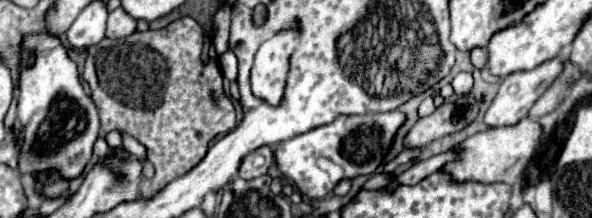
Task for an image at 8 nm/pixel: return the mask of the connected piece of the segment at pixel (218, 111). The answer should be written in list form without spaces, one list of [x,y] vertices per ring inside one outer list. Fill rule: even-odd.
[[[185,16],[185,18],[179,18],[175,22],[171,22],[169,26],[161,28],[161,30],[147,30],[147,32],[133,32],[131,36],[127,38],[103,38],[99,44],[91,46],[87,50],[87,62],[85,62],[85,70],[83,70],[83,78],[87,80],[87,84],[91,86],[91,98],[99,110],[99,118],[101,118],[101,130],[103,132],[109,132],[109,130],[123,130],[127,132],[129,136],[133,136],[137,142],[141,142],[145,148],[147,148],[147,160],[155,166],[155,176],[151,180],[143,180],[141,182],[141,194],[143,198],[151,198],[157,190],[161,190],[165,184],[169,184],[171,180],[187,174],[193,166],[197,166],[201,162],[201,158],[205,156],[207,152],[207,146],[209,142],[221,134],[221,132],[229,132],[235,128],[237,120],[235,120],[235,106],[233,102],[223,94],[223,76],[221,76],[221,70],[219,63],[216,59],[209,59],[207,64],[201,62],[201,48],[203,48],[203,28],[199,26],[197,20]]]

